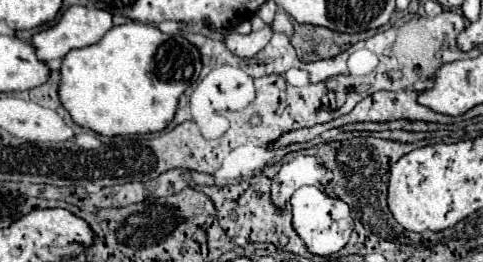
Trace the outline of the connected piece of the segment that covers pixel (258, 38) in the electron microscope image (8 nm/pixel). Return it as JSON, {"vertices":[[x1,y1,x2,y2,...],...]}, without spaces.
{"vertices":[[267,24,263,30,259,32,251,32,249,36,243,36,243,34,237,34,233,30,229,30,225,34,225,46,241,56,241,58,253,58,259,50,263,50,269,42,269,38,273,36,273,30,271,30,271,24]]}

